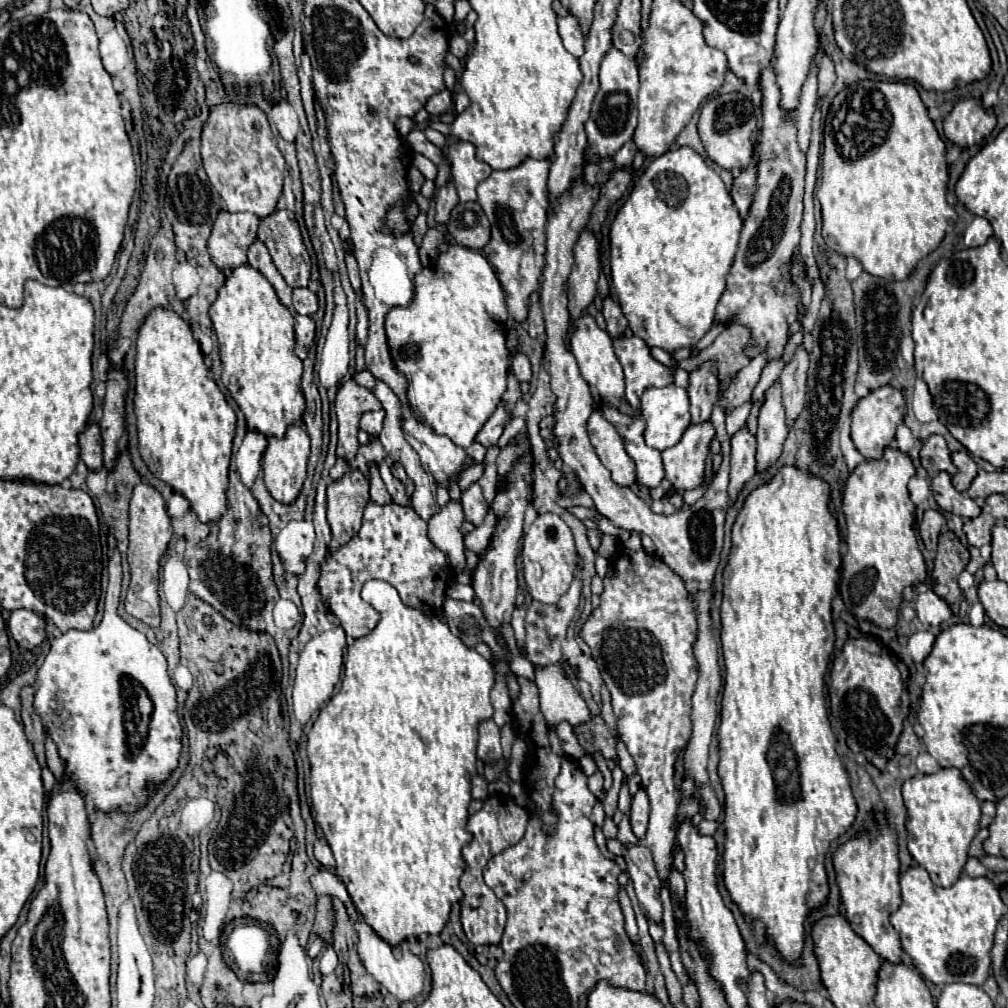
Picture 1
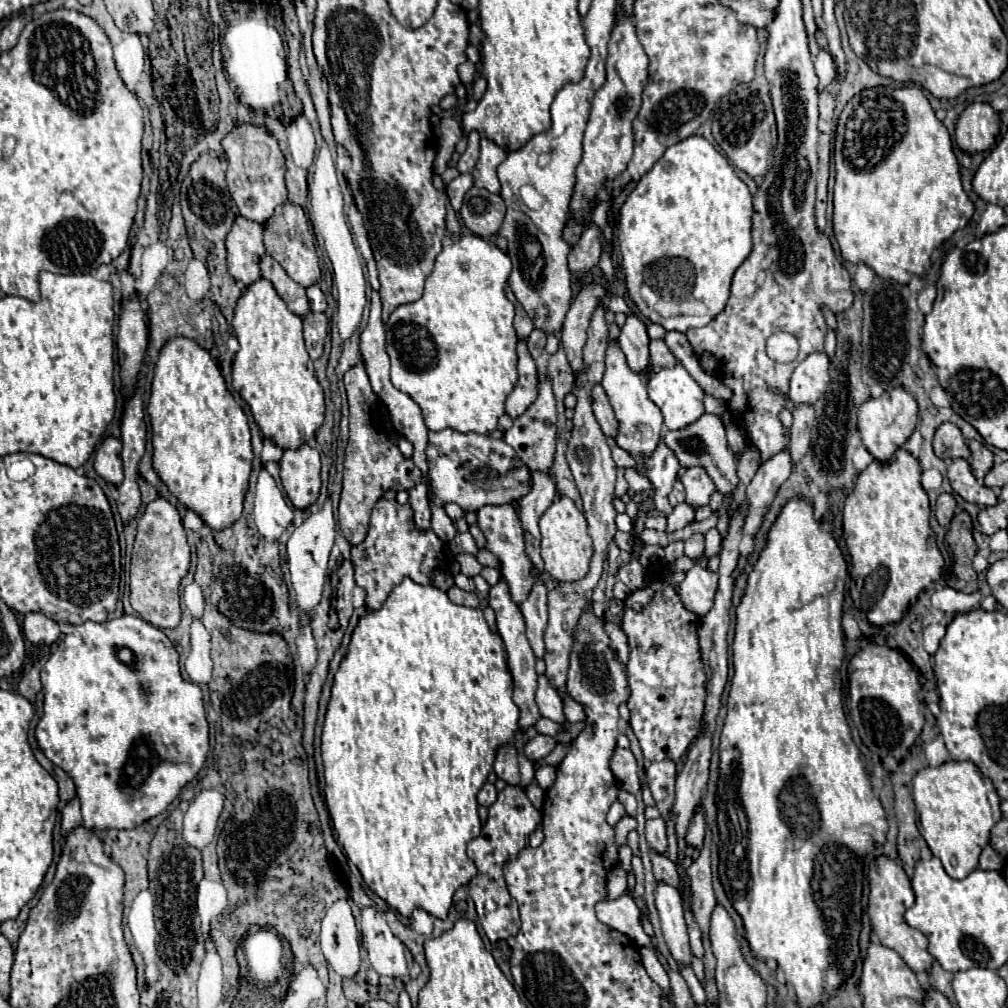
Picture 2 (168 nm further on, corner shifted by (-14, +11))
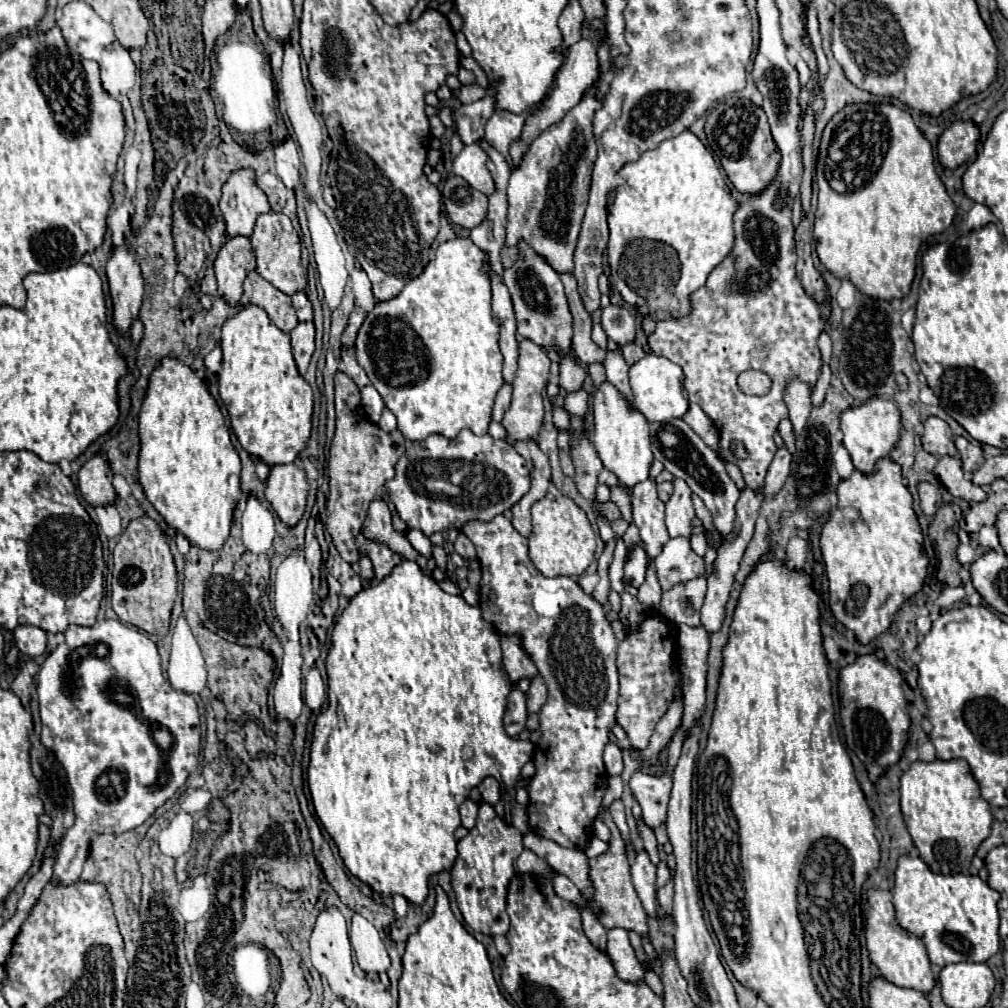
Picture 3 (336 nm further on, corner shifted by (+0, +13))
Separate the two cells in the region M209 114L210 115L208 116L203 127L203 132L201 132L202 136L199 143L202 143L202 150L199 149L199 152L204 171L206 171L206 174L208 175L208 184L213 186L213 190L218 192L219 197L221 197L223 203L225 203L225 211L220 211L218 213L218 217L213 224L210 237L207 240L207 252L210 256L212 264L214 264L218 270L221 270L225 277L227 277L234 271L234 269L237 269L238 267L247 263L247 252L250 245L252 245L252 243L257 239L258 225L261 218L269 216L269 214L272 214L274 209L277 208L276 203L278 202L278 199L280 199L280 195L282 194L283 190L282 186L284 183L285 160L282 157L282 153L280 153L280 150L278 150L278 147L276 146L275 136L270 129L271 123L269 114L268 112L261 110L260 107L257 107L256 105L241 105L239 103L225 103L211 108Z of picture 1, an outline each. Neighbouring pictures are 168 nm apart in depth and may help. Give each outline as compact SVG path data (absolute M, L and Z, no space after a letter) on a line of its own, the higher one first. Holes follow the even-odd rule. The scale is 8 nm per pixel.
M225 103L211 108L209 114L199 140L202 143L202 150L199 149L201 163L208 175L208 184L213 186L225 203L225 211L251 213L260 219L269 216L277 208L276 203L282 194L285 160L276 146L268 112L256 105Z
M218 213L207 240L207 252L225 277L247 263L247 252L257 239L260 220L251 213Z

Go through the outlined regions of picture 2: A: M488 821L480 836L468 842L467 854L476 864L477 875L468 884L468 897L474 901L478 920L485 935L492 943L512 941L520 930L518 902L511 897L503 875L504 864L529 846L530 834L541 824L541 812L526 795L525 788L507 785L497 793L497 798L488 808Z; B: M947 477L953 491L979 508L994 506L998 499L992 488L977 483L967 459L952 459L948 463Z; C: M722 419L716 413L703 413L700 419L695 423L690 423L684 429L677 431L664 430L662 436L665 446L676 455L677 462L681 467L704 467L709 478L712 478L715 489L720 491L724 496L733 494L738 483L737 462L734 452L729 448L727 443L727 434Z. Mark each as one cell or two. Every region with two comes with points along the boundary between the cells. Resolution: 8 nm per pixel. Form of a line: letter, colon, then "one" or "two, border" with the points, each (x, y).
A: one
B: one
C: one

